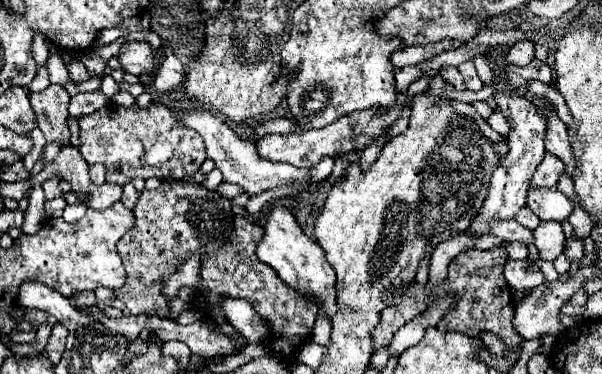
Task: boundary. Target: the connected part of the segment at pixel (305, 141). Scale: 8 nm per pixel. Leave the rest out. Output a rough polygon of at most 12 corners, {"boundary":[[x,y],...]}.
{"boundary":[[356,113],[258,141],[260,157],[312,167],[356,147]]}

